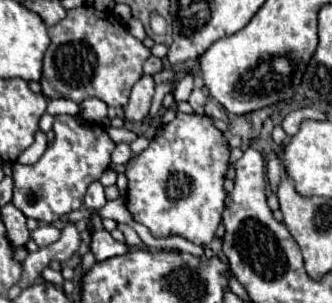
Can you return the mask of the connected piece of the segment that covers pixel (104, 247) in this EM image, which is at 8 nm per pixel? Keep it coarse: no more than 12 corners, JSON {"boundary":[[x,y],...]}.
{"boundary":[[93,219],[91,251],[97,261],[105,261],[129,251],[127,245],[117,243]]}

